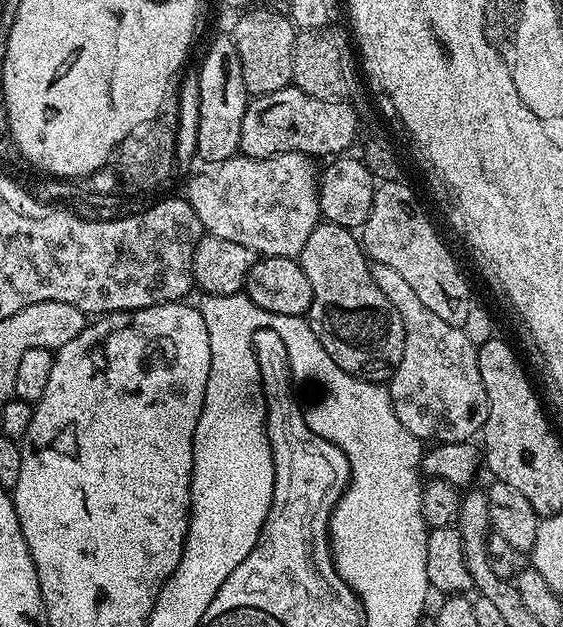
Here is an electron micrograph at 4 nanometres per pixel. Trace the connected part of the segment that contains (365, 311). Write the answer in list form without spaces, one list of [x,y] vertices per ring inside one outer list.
[[[320,222],[297,259],[313,286],[313,302],[305,319],[315,340],[321,342],[323,355],[362,380],[390,381],[405,350],[405,330],[401,314],[373,282],[360,237],[350,228]]]

